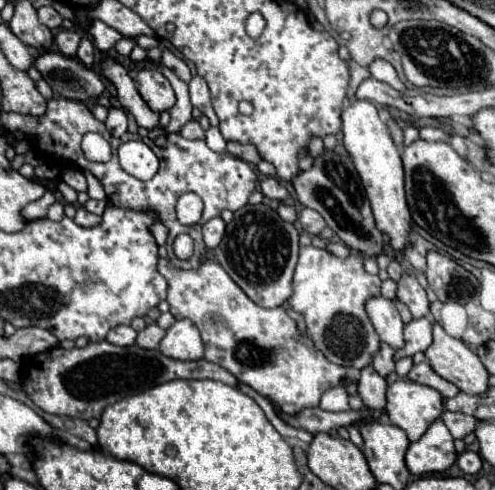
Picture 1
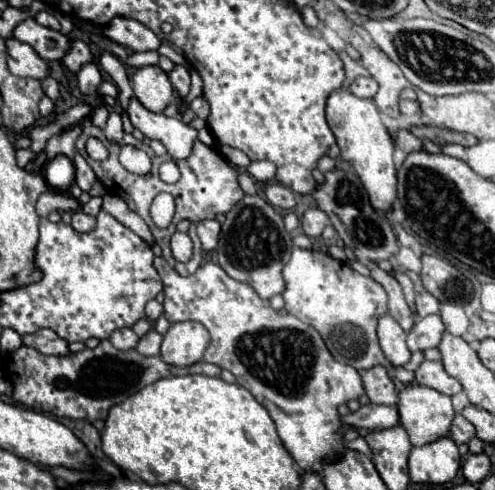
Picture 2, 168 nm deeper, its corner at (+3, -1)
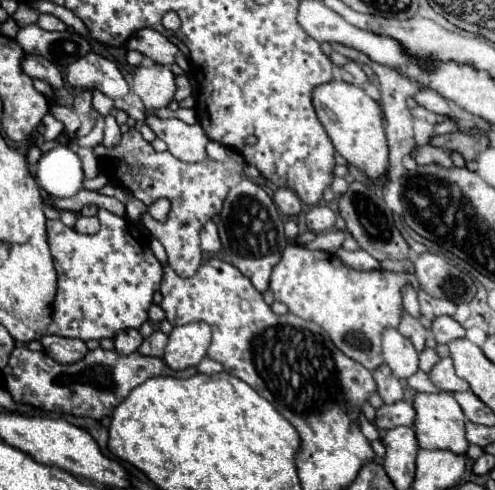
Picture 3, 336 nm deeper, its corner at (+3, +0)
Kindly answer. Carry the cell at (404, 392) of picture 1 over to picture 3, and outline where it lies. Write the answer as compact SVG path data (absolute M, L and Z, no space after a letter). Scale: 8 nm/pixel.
M420 392L414 396L414 410L416 410L416 422L414 422L414 430L416 430L416 440L420 448L428 448L428 450L452 450L456 454L466 454L468 448L468 440L464 436L464 412L460 410L454 394L450 392L436 392L436 394L428 394L428 392Z

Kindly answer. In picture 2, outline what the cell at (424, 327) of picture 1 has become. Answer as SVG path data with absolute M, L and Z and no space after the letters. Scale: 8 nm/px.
M428 315L428 317L420 319L408 333L408 349L414 353L414 351L438 347L444 331L446 331L446 327L444 327L440 315Z

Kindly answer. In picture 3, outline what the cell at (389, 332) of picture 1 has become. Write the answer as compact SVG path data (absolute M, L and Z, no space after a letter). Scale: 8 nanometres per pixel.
M384 328L382 334L382 356L392 368L394 376L408 378L418 370L418 352L396 328Z

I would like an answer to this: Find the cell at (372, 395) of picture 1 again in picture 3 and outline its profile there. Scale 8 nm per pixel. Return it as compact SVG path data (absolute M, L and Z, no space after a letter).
M386 364L378 366L376 370L372 370L372 376L376 380L378 394L384 400L384 404L394 404L394 402L402 400L402 384Z

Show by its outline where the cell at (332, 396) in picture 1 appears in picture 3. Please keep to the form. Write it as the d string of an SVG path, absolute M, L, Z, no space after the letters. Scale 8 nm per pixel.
M363 413L360 414L358 420L359 420L361 431L364 434L364 436L366 436L370 441L380 439L377 428L374 426L372 422L367 420L367 418L364 416Z

